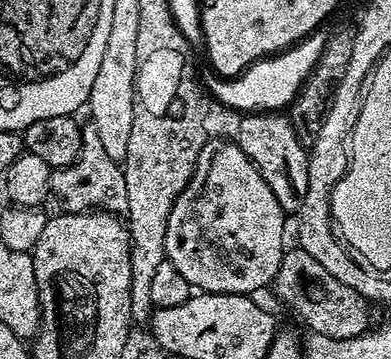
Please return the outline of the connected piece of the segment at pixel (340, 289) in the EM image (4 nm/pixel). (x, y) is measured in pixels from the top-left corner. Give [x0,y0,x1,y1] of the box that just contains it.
[272,246,371,339]

